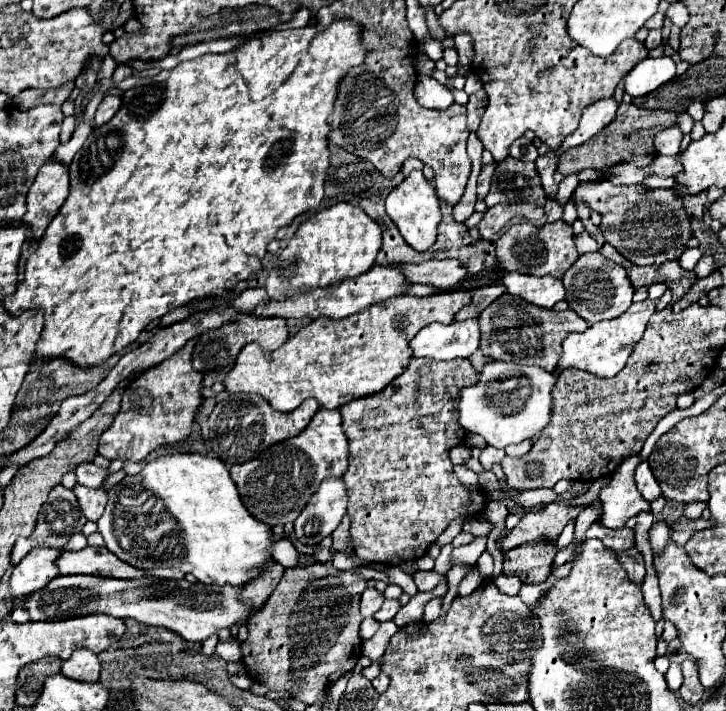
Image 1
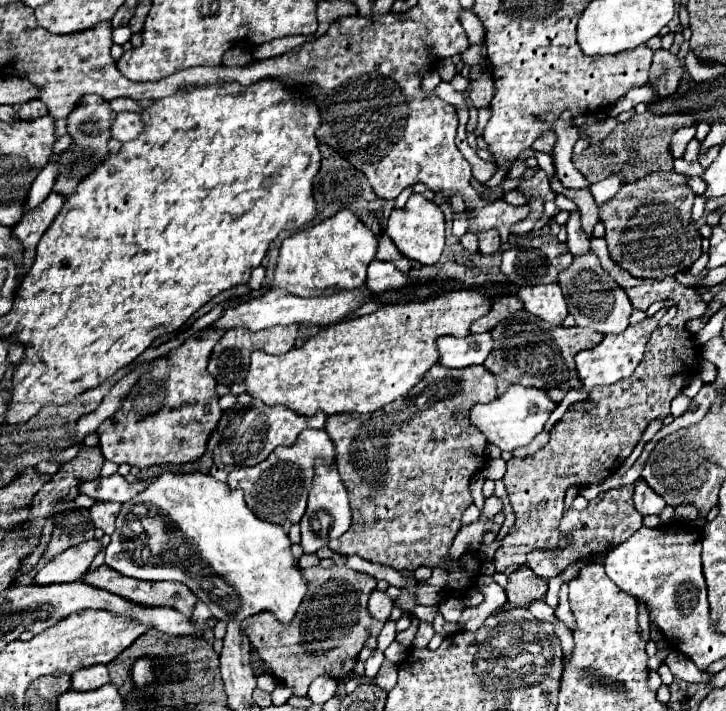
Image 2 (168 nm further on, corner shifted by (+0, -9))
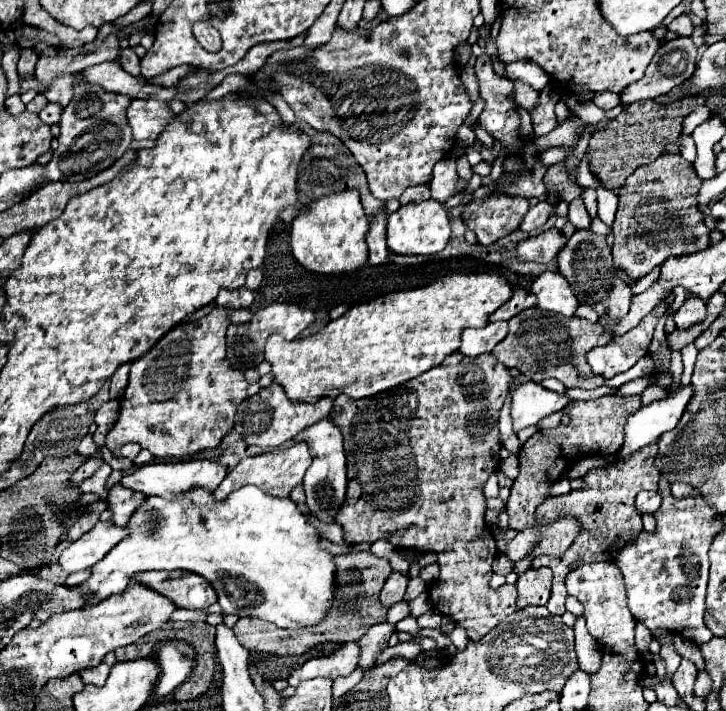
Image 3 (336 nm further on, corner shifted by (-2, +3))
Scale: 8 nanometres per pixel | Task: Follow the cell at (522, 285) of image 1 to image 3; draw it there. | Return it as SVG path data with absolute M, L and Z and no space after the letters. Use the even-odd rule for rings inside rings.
M545 272L537 276L531 286L531 292L537 296L537 306L541 310L573 316L579 306L569 282L559 272Z

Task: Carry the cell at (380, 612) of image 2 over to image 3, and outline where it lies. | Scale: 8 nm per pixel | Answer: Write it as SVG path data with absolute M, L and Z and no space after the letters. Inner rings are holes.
M393 572L393 574L389 576L389 580L385 582L385 588L381 590L381 602L383 602L387 608L393 606L393 604L397 604L397 602L401 602L403 596L405 596L407 584L409 584L409 578L407 578L405 574Z

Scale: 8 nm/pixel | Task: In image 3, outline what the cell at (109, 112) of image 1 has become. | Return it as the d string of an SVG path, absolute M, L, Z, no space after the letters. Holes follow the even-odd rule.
M133 100L127 112L135 140L155 140L173 120L173 110L159 100Z

